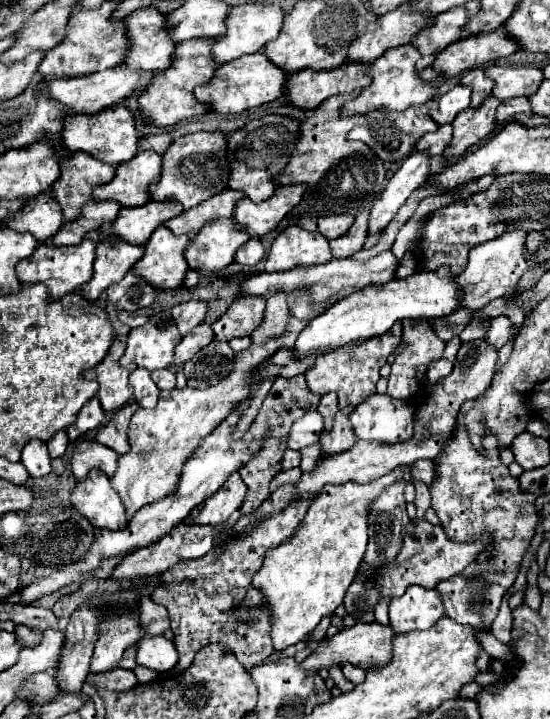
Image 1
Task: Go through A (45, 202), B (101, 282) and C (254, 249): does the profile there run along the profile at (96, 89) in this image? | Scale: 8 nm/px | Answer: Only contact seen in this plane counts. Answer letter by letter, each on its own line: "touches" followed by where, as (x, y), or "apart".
A: apart
B: apart
C: apart

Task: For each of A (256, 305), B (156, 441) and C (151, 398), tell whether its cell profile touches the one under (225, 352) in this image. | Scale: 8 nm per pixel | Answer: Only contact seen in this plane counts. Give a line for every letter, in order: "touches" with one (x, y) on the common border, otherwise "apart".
A: touches (219, 340)
B: touches (219, 382)
C: apart

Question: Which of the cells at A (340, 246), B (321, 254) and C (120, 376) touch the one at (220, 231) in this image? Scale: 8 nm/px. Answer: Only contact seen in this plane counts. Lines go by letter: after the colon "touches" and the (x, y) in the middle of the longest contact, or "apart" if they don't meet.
A: apart
B: apart
C: apart

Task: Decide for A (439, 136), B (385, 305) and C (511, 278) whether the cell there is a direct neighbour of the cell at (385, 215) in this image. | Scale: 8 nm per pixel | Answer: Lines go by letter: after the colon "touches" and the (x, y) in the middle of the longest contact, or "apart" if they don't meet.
A: touches (423, 152)
B: apart
C: apart

